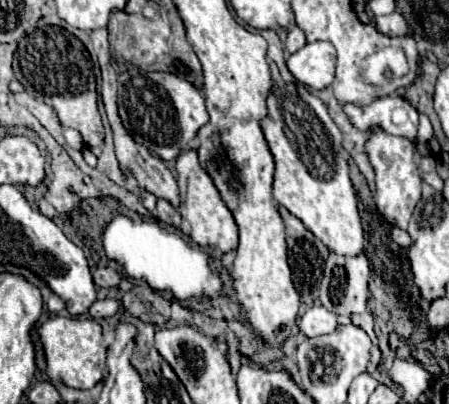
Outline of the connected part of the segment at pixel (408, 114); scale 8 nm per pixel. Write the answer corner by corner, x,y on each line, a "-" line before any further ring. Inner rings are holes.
401,95
381,97
363,109
347,103
345,113
349,113
349,119
353,121
353,125
357,125
357,129
371,129
373,125
377,125
385,133
403,135
415,141
419,113

